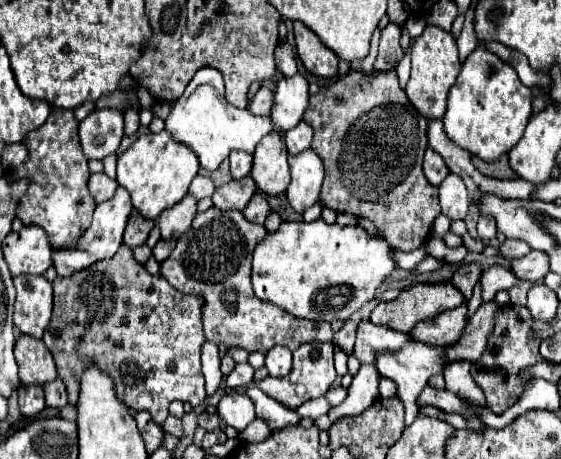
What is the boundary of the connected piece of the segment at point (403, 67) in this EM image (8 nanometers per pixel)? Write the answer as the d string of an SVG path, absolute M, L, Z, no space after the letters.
M404 55L400 60L400 63L396 65L396 69L394 69L394 71L396 71L398 79L400 79L400 87L405 89L408 77L410 77L410 57L408 57L408 55Z

